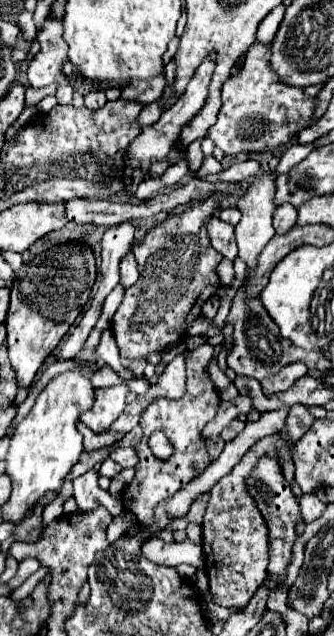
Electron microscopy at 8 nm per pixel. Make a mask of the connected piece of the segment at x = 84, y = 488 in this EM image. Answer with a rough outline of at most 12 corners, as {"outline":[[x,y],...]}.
{"outline":[[96,470],[74,478],[80,512],[106,506],[112,516],[122,504],[98,488]]}

